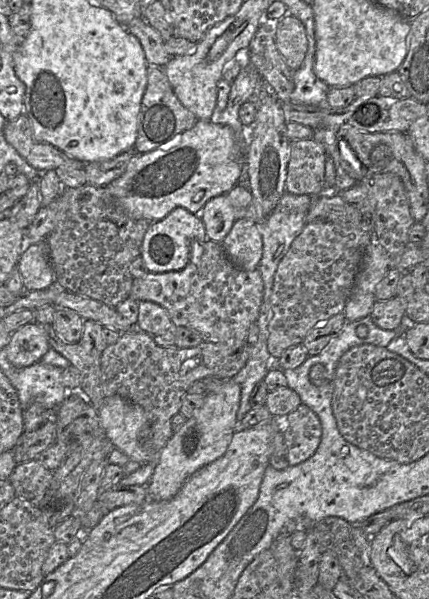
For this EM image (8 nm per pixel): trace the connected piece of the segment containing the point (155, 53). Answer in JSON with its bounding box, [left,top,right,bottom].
[125,16,171,66]

